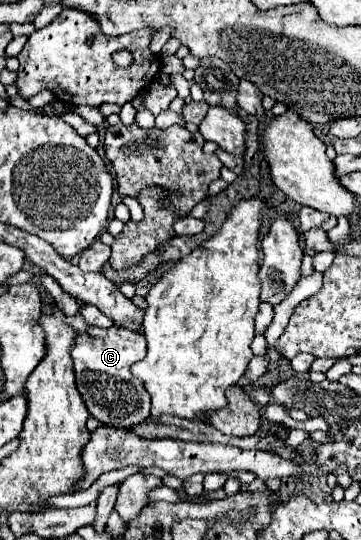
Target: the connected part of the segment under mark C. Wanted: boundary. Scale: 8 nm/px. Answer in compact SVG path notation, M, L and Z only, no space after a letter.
M81 314L65 316L65 322L75 330L75 344L71 348L75 386L97 420L115 428L131 428L149 418L151 402L141 380L131 374L131 366L145 358L145 336L125 330L121 326L97 328L89 326Z

